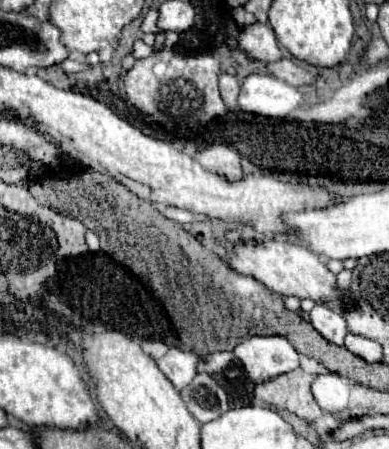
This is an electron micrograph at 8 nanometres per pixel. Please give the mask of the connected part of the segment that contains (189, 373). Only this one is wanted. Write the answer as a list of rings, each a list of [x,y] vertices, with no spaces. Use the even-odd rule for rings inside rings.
[[[170,348],[160,360],[158,360],[160,370],[166,374],[166,378],[174,384],[176,390],[182,390],[192,382],[196,376],[196,366],[198,366],[198,356],[188,350],[180,348]]]

